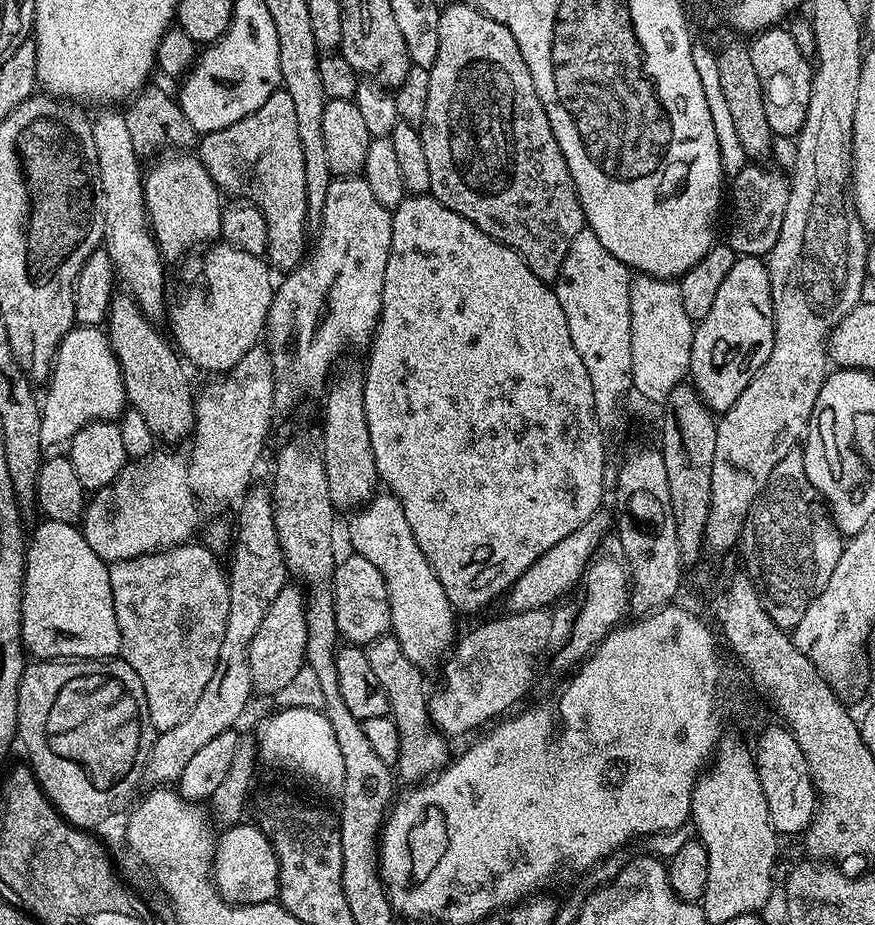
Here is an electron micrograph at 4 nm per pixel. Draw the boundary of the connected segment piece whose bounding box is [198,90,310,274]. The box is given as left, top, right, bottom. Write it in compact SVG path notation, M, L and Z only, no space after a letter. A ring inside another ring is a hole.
M277 90L262 102L262 106L258 106L258 110L254 110L254 114L238 118L234 126L203 133L198 140L198 155L221 193L233 192L233 197L256 205L262 218L266 218L267 263L273 269L281 268L281 273L291 272L306 255L304 235L309 235L310 229L306 210L306 166L302 163L302 142L298 139L298 121L290 94Z

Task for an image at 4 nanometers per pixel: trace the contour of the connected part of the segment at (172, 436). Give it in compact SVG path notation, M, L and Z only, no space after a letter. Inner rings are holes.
M113 295L112 305L108 308L106 335L122 370L127 403L142 414L157 441L164 443L165 440L168 446L179 445L191 437L192 427L196 424L196 404L192 384L188 381L189 369L166 336L164 341L163 334L156 329L159 327L144 317L143 310L131 295L123 295Z

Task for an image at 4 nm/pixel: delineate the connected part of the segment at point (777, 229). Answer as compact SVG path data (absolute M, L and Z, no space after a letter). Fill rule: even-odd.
M747 164L743 170L732 178L728 199L730 198L730 224L726 242L737 255L765 257L774 243L778 240L781 232L782 218L785 217L786 202L789 201L789 177L774 169L766 167L766 164Z

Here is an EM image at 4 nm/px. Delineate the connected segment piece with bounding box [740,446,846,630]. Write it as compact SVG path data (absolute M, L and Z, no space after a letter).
M797 446L774 466L766 486L754 498L744 520L741 532L741 547L748 568L747 575L762 598L762 606L778 622L778 626L791 630L802 622L806 606L830 582L834 566L842 554L846 540L836 529L832 514L824 497L806 478L803 447Z

